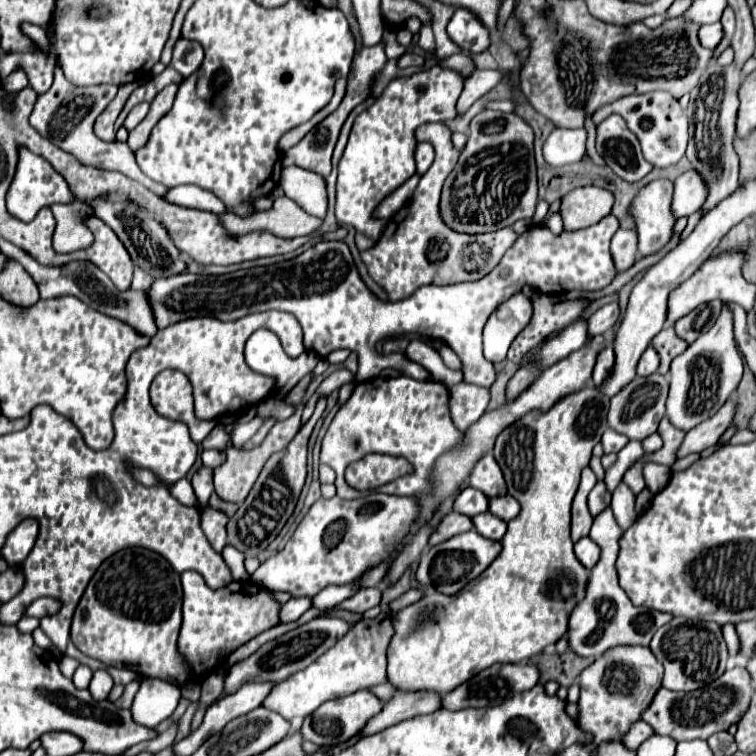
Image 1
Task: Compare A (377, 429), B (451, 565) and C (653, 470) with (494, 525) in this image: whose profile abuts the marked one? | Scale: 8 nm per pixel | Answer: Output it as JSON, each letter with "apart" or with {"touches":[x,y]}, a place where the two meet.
{"A":"apart","B":{"touches":[485,536]},"C":"apart"}

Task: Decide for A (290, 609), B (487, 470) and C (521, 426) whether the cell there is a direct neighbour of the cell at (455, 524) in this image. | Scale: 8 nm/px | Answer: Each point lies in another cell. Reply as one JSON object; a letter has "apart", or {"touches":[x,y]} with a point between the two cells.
{"A":"apart","B":"apart","C":"apart"}

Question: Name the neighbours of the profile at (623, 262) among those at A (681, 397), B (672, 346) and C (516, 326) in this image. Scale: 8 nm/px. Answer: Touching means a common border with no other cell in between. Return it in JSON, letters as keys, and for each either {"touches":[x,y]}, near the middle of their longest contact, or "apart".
{"A":"apart","B":"apart","C":"apart"}

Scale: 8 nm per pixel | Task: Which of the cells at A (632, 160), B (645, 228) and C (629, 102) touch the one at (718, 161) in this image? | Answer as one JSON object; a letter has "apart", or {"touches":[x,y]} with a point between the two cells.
{"A":"apart","B":"apart","C":{"touches":[687,132]}}

